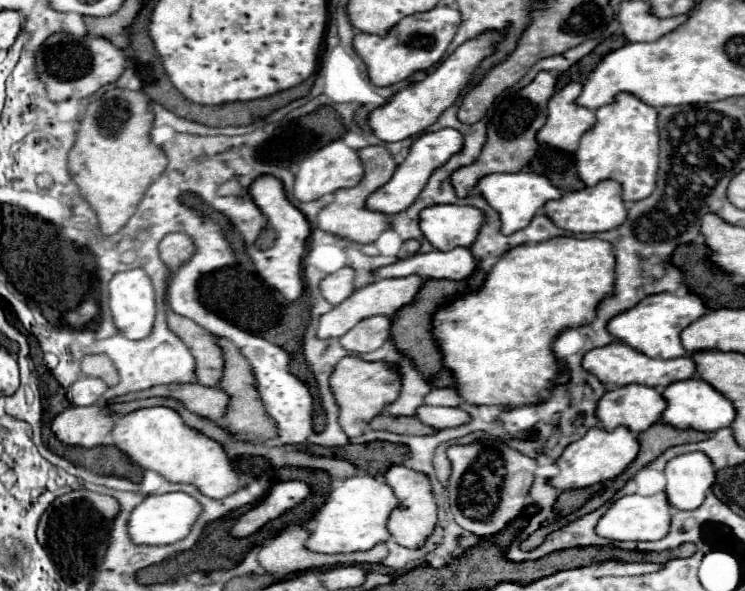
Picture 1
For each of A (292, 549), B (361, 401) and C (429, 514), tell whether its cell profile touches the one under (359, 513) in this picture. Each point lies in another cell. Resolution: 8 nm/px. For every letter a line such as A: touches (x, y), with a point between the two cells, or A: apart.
A: touches (333, 553)
B: apart
C: touches (393, 508)

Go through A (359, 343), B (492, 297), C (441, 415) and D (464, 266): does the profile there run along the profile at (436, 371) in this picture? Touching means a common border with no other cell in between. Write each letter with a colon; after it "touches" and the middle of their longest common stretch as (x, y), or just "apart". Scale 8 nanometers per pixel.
A: touches (389, 328)
B: touches (434, 337)
C: apart
D: touches (452, 279)

